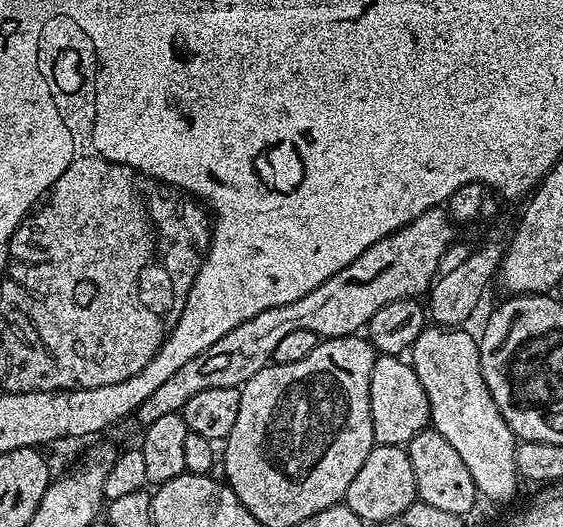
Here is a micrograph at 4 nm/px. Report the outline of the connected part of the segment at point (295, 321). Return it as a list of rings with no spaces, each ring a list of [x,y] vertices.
[[[436,208],[417,216],[409,224],[405,224],[395,234],[385,236],[367,248],[353,260],[353,264],[345,264],[341,272],[329,276],[325,284],[317,284],[313,292],[301,296],[301,300],[293,300],[293,304],[281,304],[277,308],[265,308],[245,324],[233,328],[233,332],[225,332],[217,344],[209,344],[205,352],[193,356],[193,360],[185,360],[157,392],[150,394],[135,410],[134,417],[139,418],[140,427],[153,424],[153,420],[161,420],[161,416],[178,414],[197,396],[197,392],[205,392],[208,388],[242,388],[261,368],[265,368],[274,359],[277,344],[281,344],[289,332],[313,332],[320,339],[348,338],[351,334],[359,334],[367,322],[385,304],[393,304],[393,300],[423,296],[430,291],[441,267],[443,257],[455,238],[456,227],[446,209]]]

